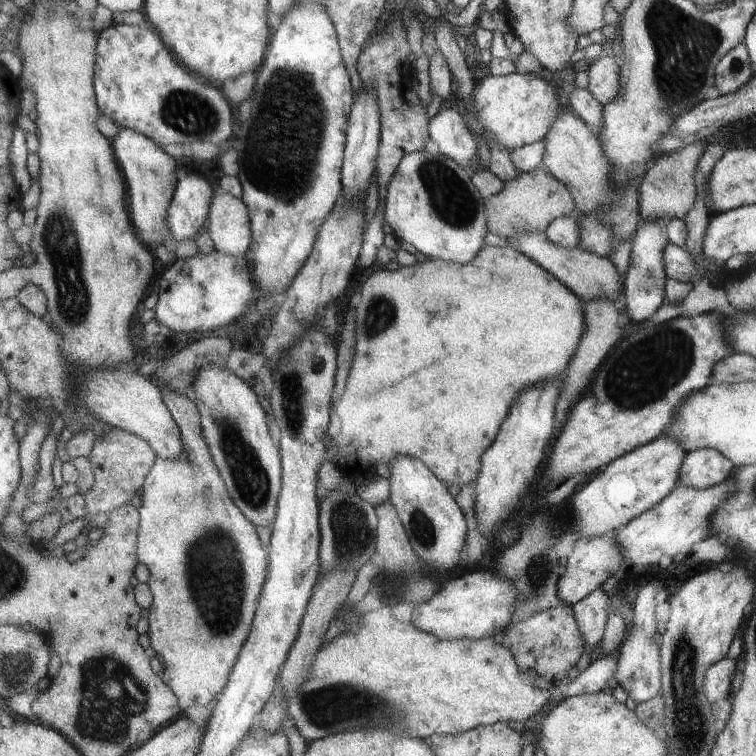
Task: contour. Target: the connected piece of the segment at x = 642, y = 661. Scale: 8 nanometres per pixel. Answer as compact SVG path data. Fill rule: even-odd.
M649 580L649 582L642 585L635 602L633 602L631 624L629 624L629 628L626 628L624 640L617 652L619 660L615 676L618 685L625 690L627 696L636 704L655 698L660 690L659 650L658 645L653 640L656 633L656 619L653 609L658 602L667 601L670 597L667 596L661 582L657 582L657 580Z

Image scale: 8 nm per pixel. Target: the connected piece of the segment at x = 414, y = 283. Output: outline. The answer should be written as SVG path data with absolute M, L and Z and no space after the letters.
M509 244L503 247L483 246L483 250L469 264L429 259L410 267L399 267L395 271L385 269L371 274L362 286L360 302L355 310L355 336L358 347L355 362L343 396L331 406L331 424L327 430L329 439L333 440L333 446L327 447L329 460L344 476L343 484L336 489L347 494L357 494L360 489L359 478L369 478L373 481L376 475L375 466L386 464L389 467L397 456L411 456L421 460L447 486L461 487L474 483L481 474L481 458L493 446L502 424L509 418L515 398L525 388L559 379L574 360L583 335L586 334L586 314L585 309L582 313L582 302L565 283Z

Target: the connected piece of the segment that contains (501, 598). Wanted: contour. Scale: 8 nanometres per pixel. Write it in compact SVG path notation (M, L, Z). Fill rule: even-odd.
M481 568L481 570L475 570L473 573L469 573L468 575L451 579L447 586L445 586L443 590L439 590L439 592L437 592L437 594L435 594L431 600L427 600L425 604L421 604L417 610L412 610L411 622L414 622L415 626L419 627L419 630L433 634L433 636L437 636L439 640L483 640L483 638L493 639L493 636L495 636L497 632L501 632L503 628L507 628L507 626L509 626L509 622L511 622L511 612L512 610L517 610L517 608L513 608L513 600L515 600L515 598L517 598L517 590L511 586L511 582L509 582L507 578L499 578L499 576L495 576L495 574L493 574L492 570L485 570L485 568Z

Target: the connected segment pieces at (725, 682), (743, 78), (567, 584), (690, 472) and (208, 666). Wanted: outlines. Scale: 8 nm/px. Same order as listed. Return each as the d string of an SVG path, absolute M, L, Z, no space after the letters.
M725 656L715 662L711 668L705 670L703 696L709 702L713 703L716 700L725 699L731 695L730 683L737 665L739 665L737 660Z
M741 42L716 63L714 86L720 96L734 94L737 89L745 87L754 75L748 53Z
M607 533L599 538L587 540L584 537L576 541L573 554L568 557L563 575L558 582L558 595L565 605L574 607L581 600L589 598L591 594L601 588L611 578L622 564L619 544L615 542L615 533Z
M711 448L686 452L679 466L676 486L689 486L695 490L717 486L728 477L733 466L725 456Z
M167 386L160 390L179 425L183 456L177 460L159 457L151 474L147 476L139 494L141 528L137 537L137 551L139 561L151 572L148 586L153 602L147 617L150 646L164 663L163 682L175 693L182 710L186 711L185 708L191 704L207 706L227 688L239 654L253 630L261 590L269 574L270 555L266 547L261 546L254 523L243 514L229 494L227 484L211 454L211 446L203 436L199 406L189 395L173 392Z

